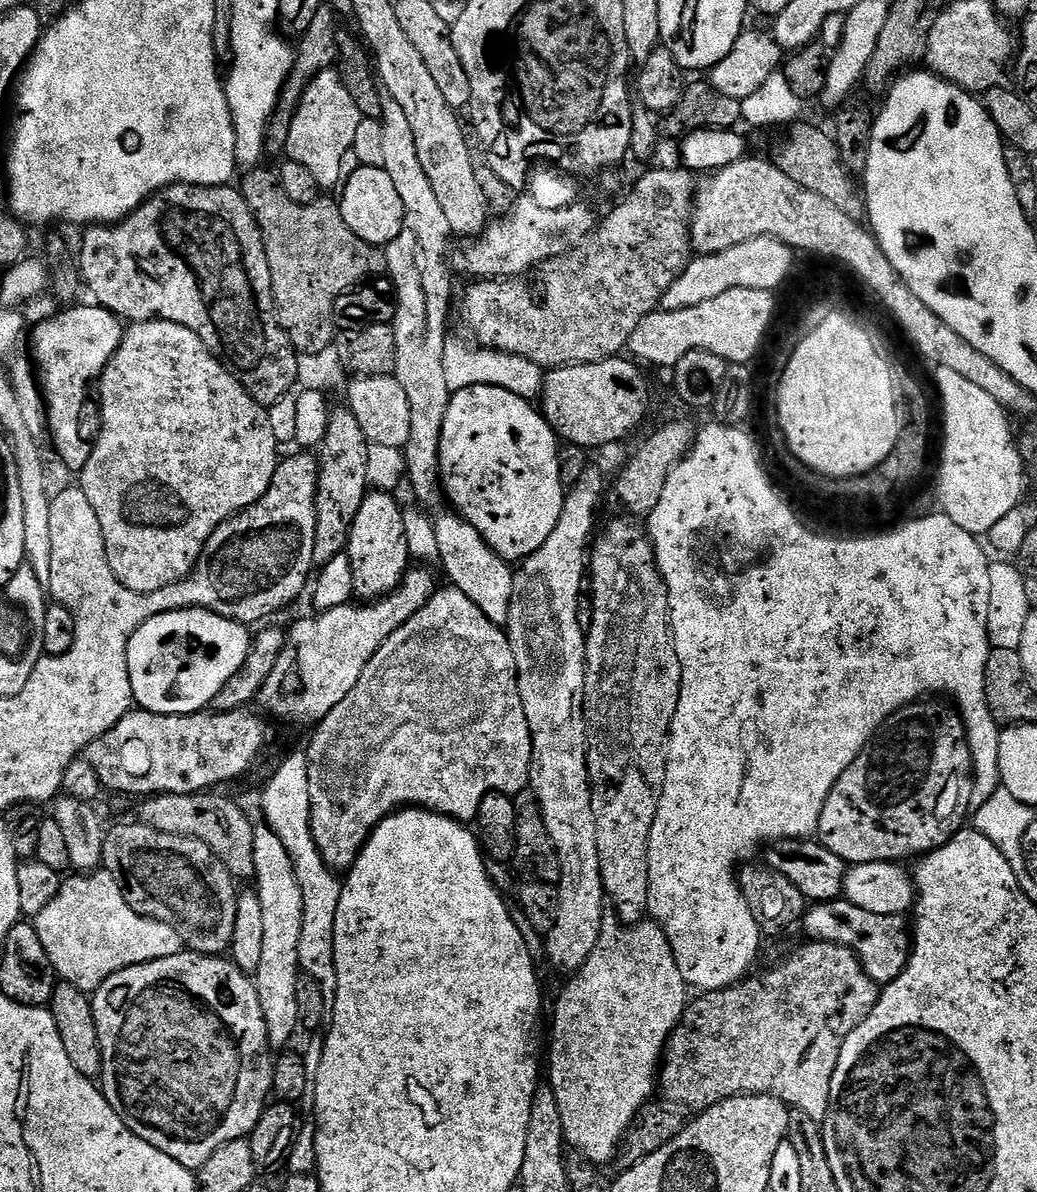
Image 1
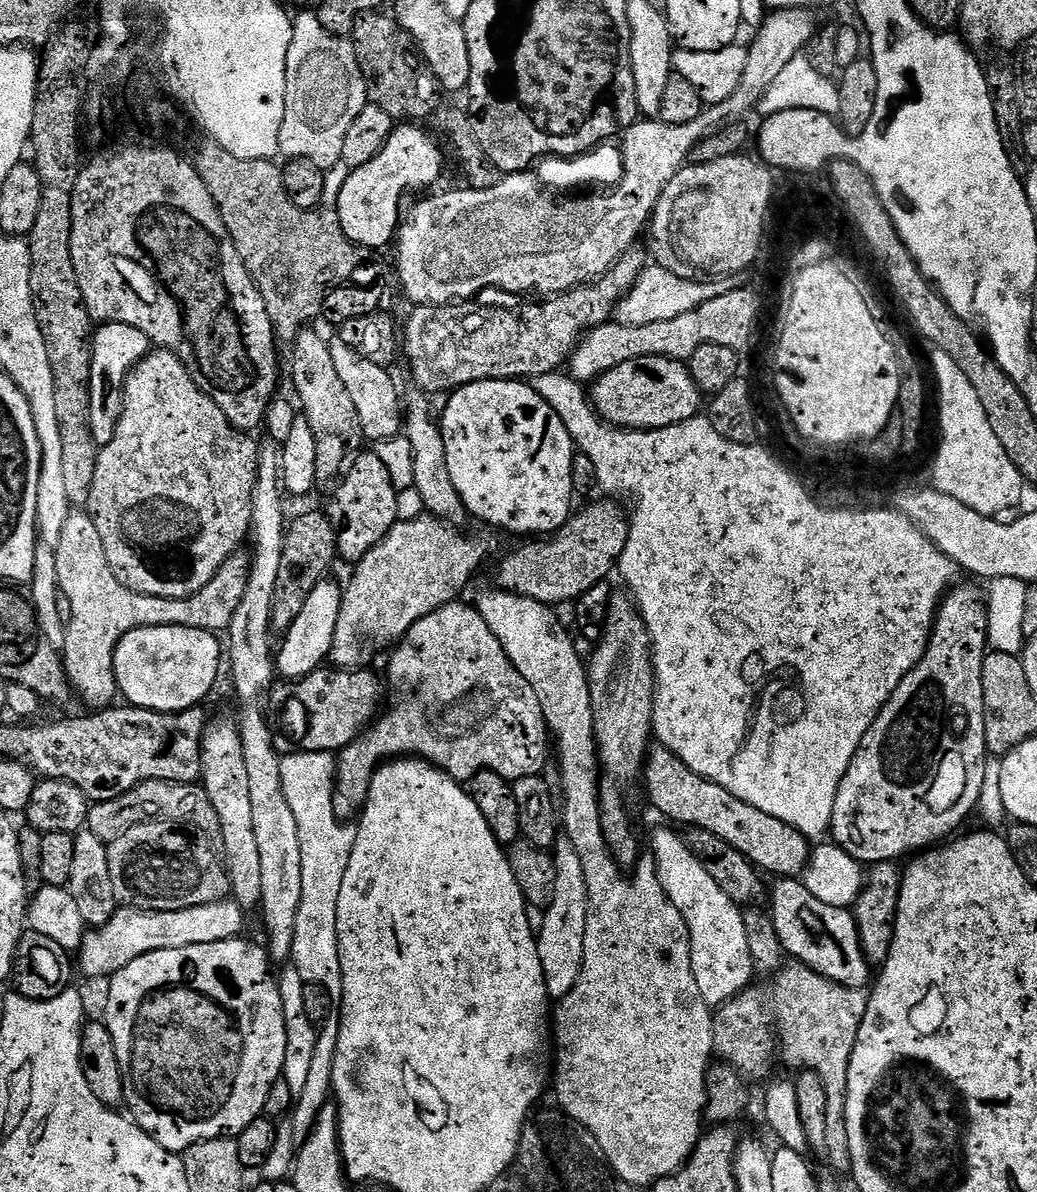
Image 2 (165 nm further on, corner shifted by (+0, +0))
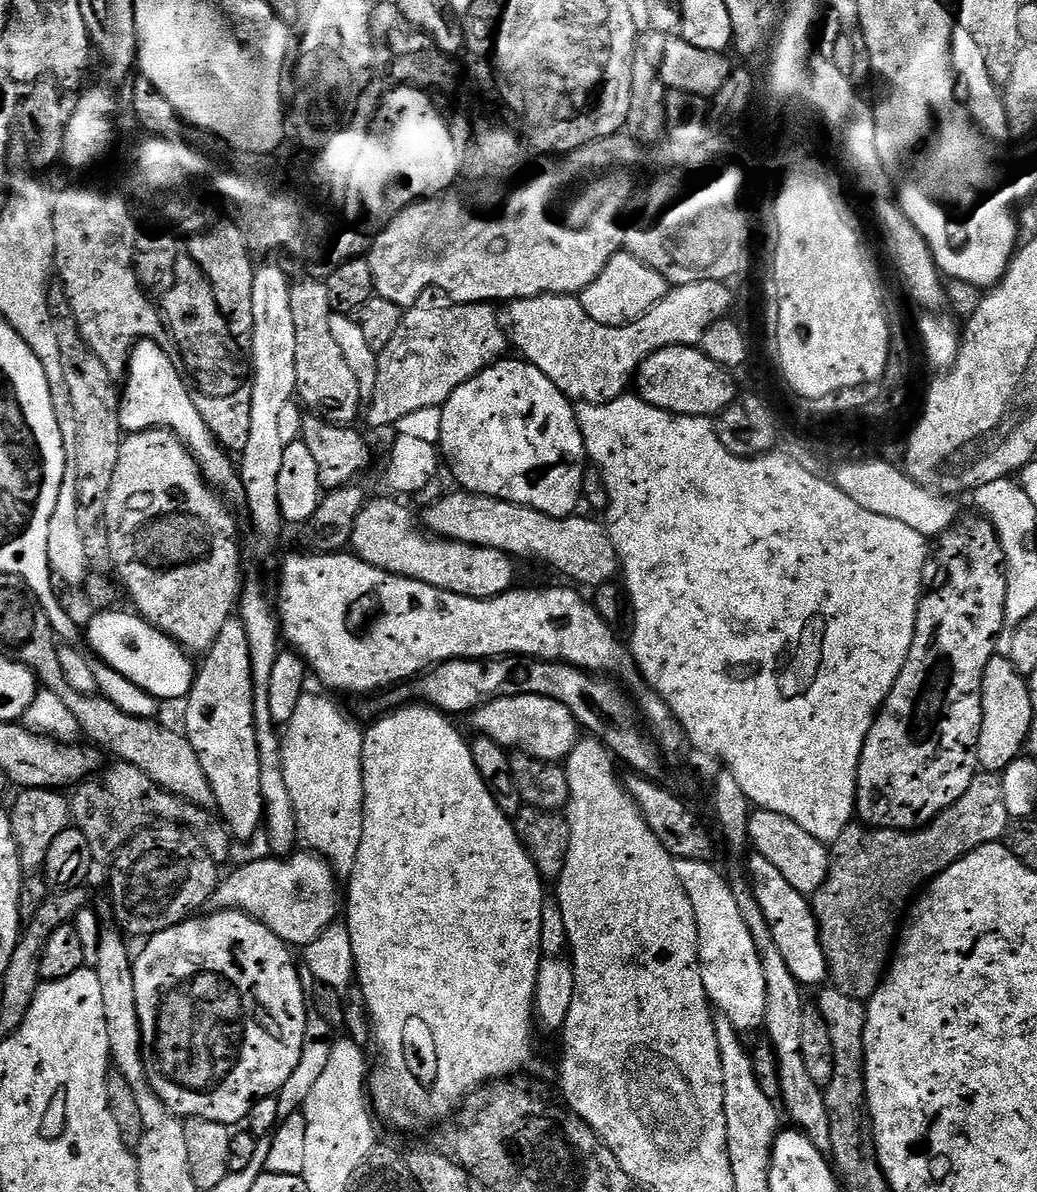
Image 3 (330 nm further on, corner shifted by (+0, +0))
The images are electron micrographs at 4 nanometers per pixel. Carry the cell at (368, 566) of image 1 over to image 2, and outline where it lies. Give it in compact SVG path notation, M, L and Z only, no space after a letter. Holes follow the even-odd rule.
M364 450L348 465L348 471L331 489L332 501L326 507L326 515L332 521L338 538L338 556L341 561L349 560L354 566L395 526L398 516L398 496L392 470L382 462L375 450Z

